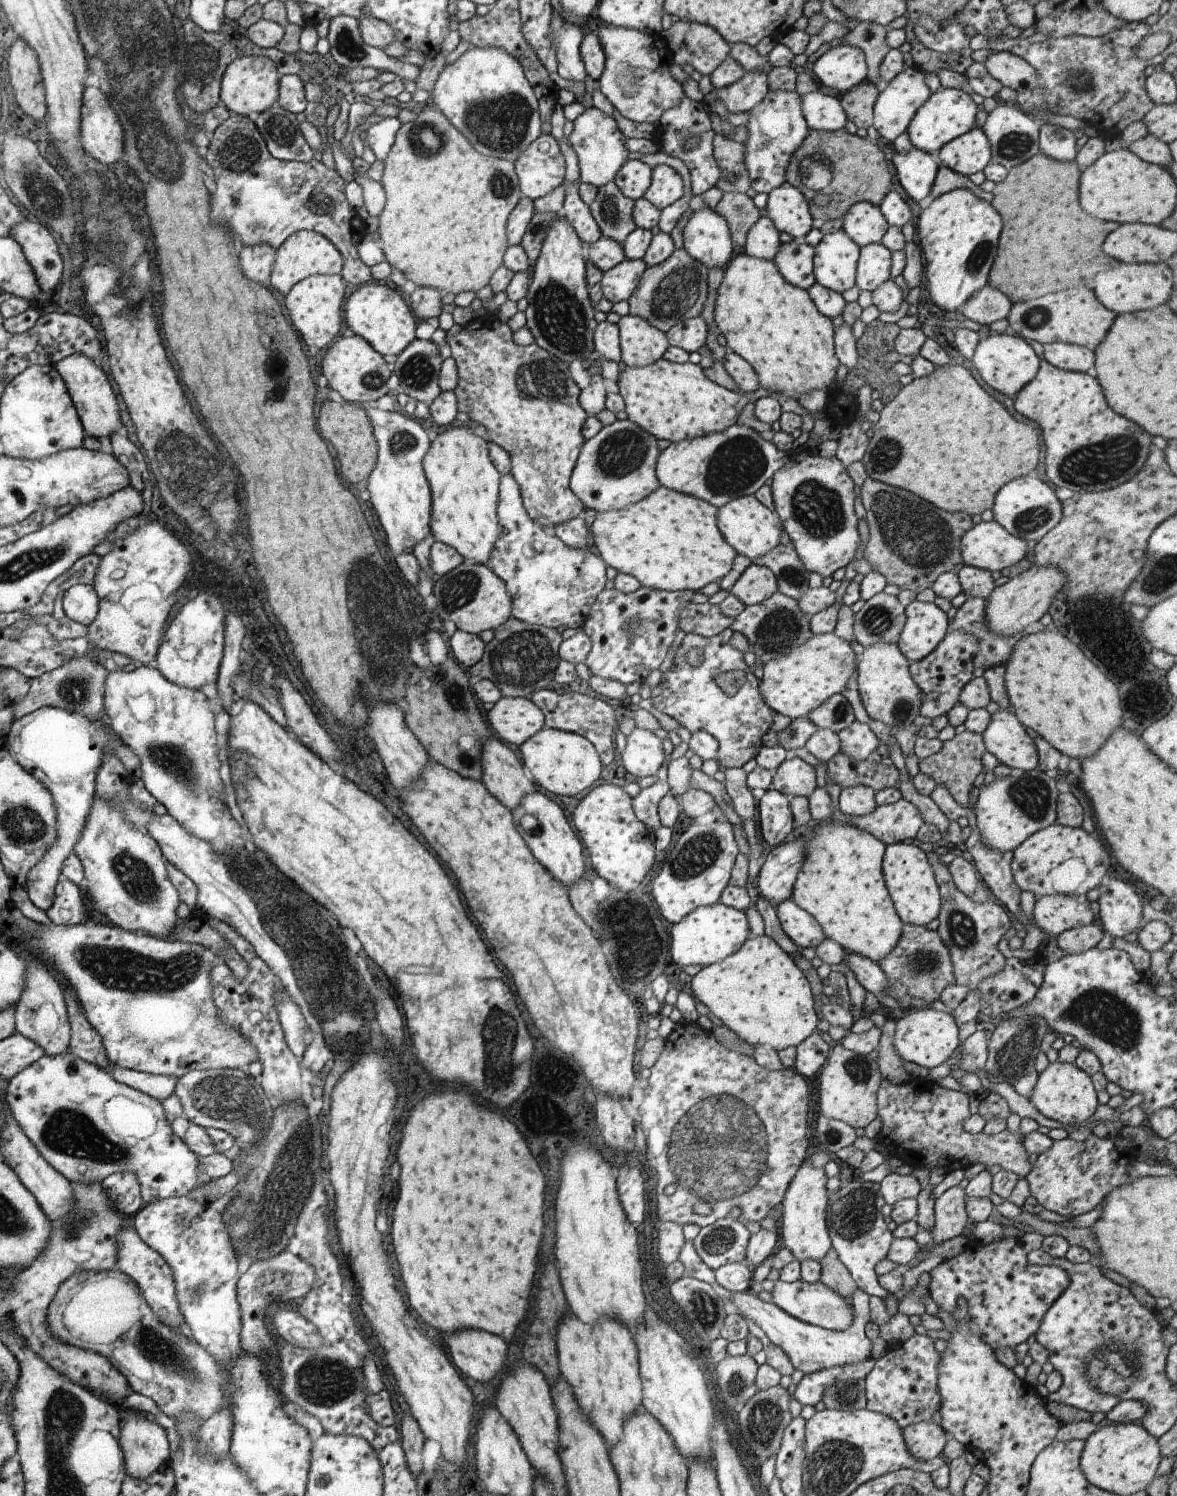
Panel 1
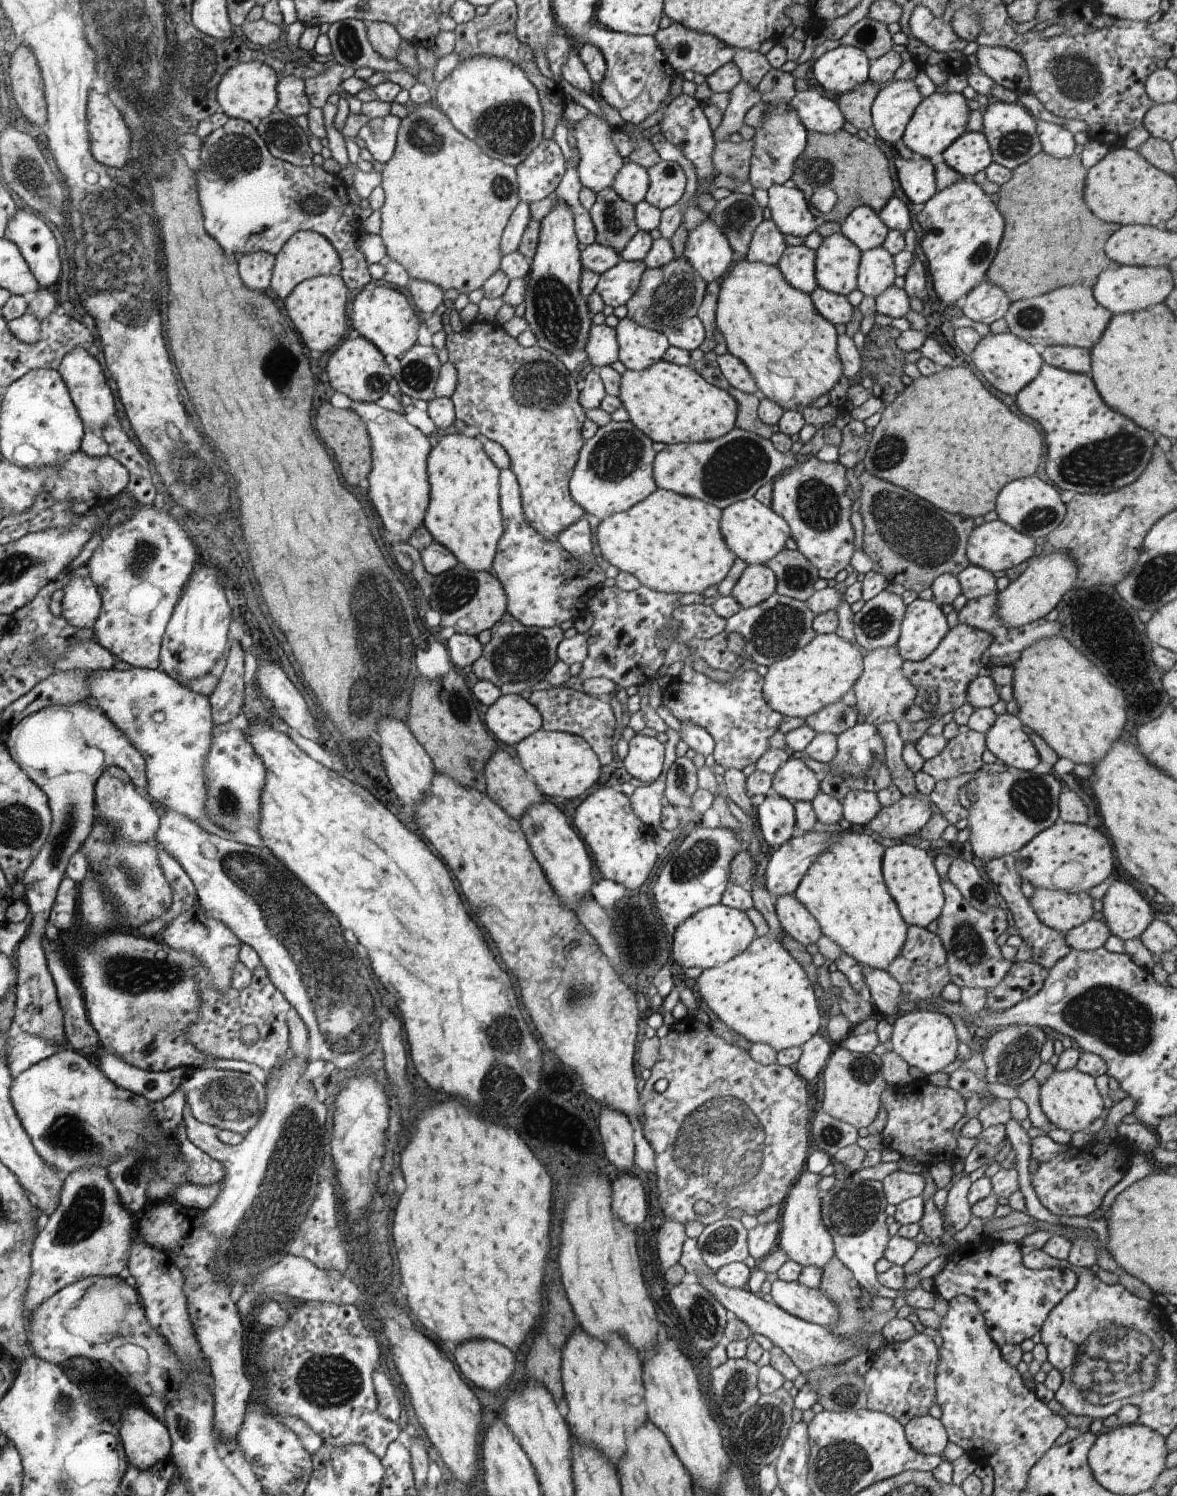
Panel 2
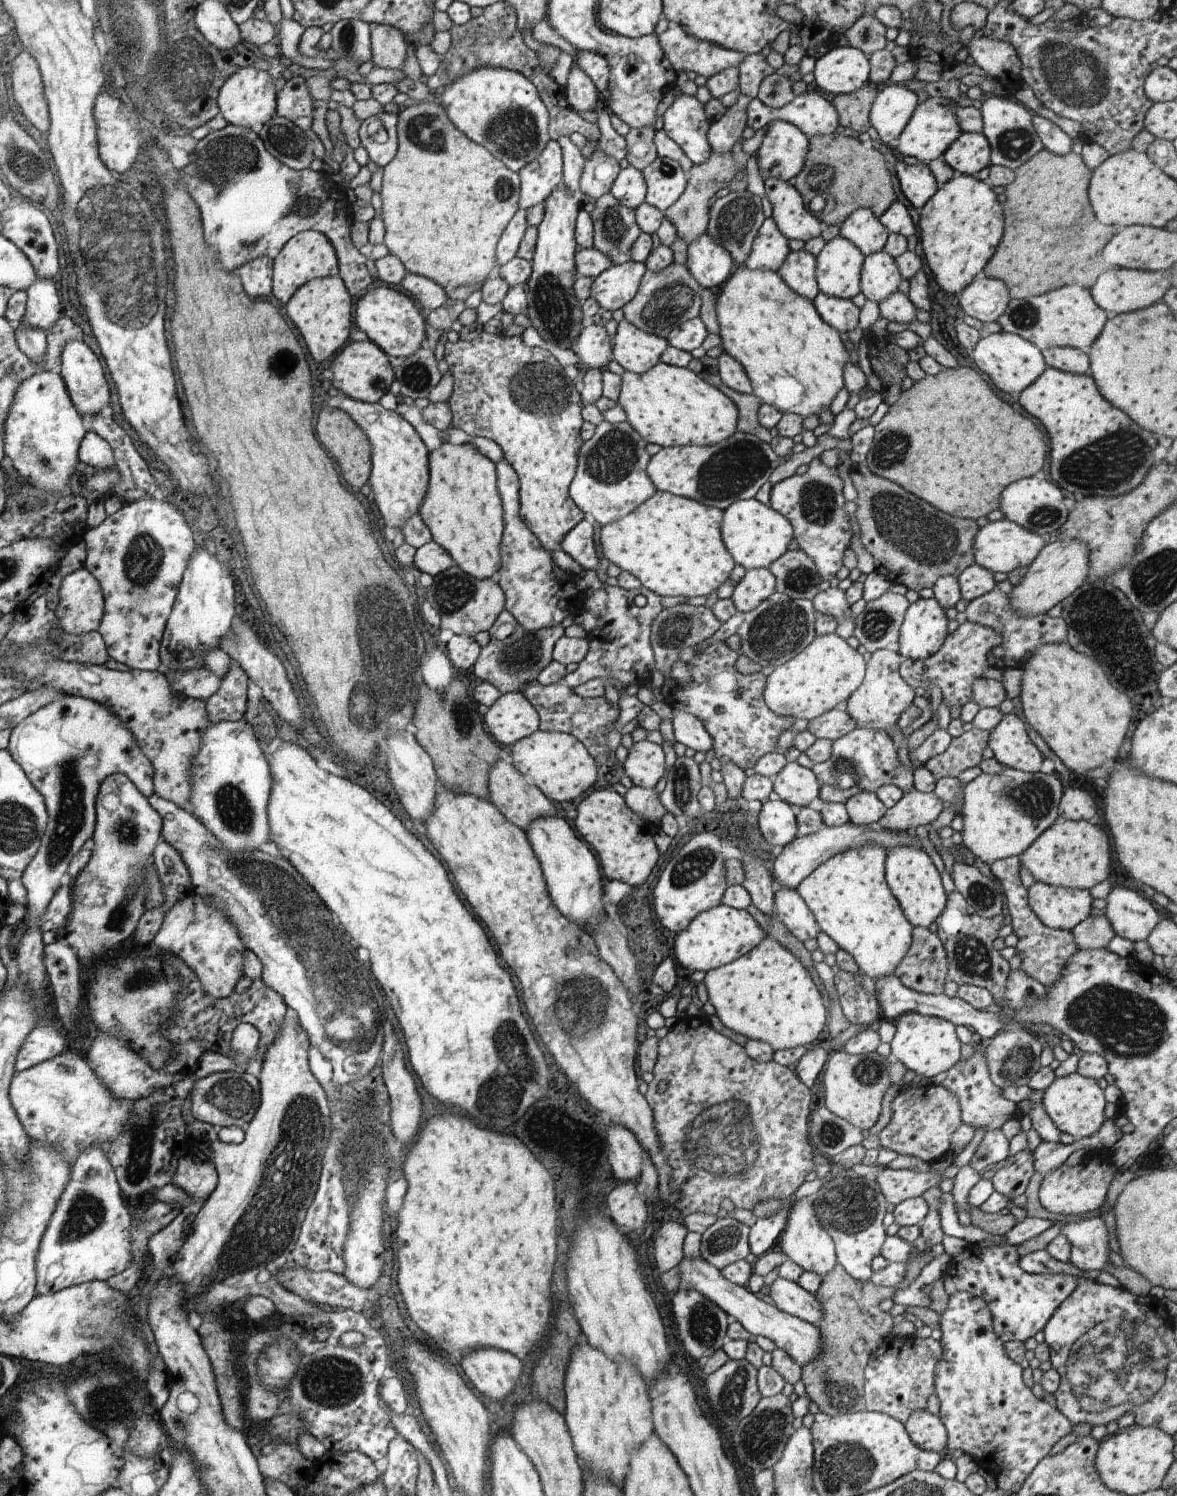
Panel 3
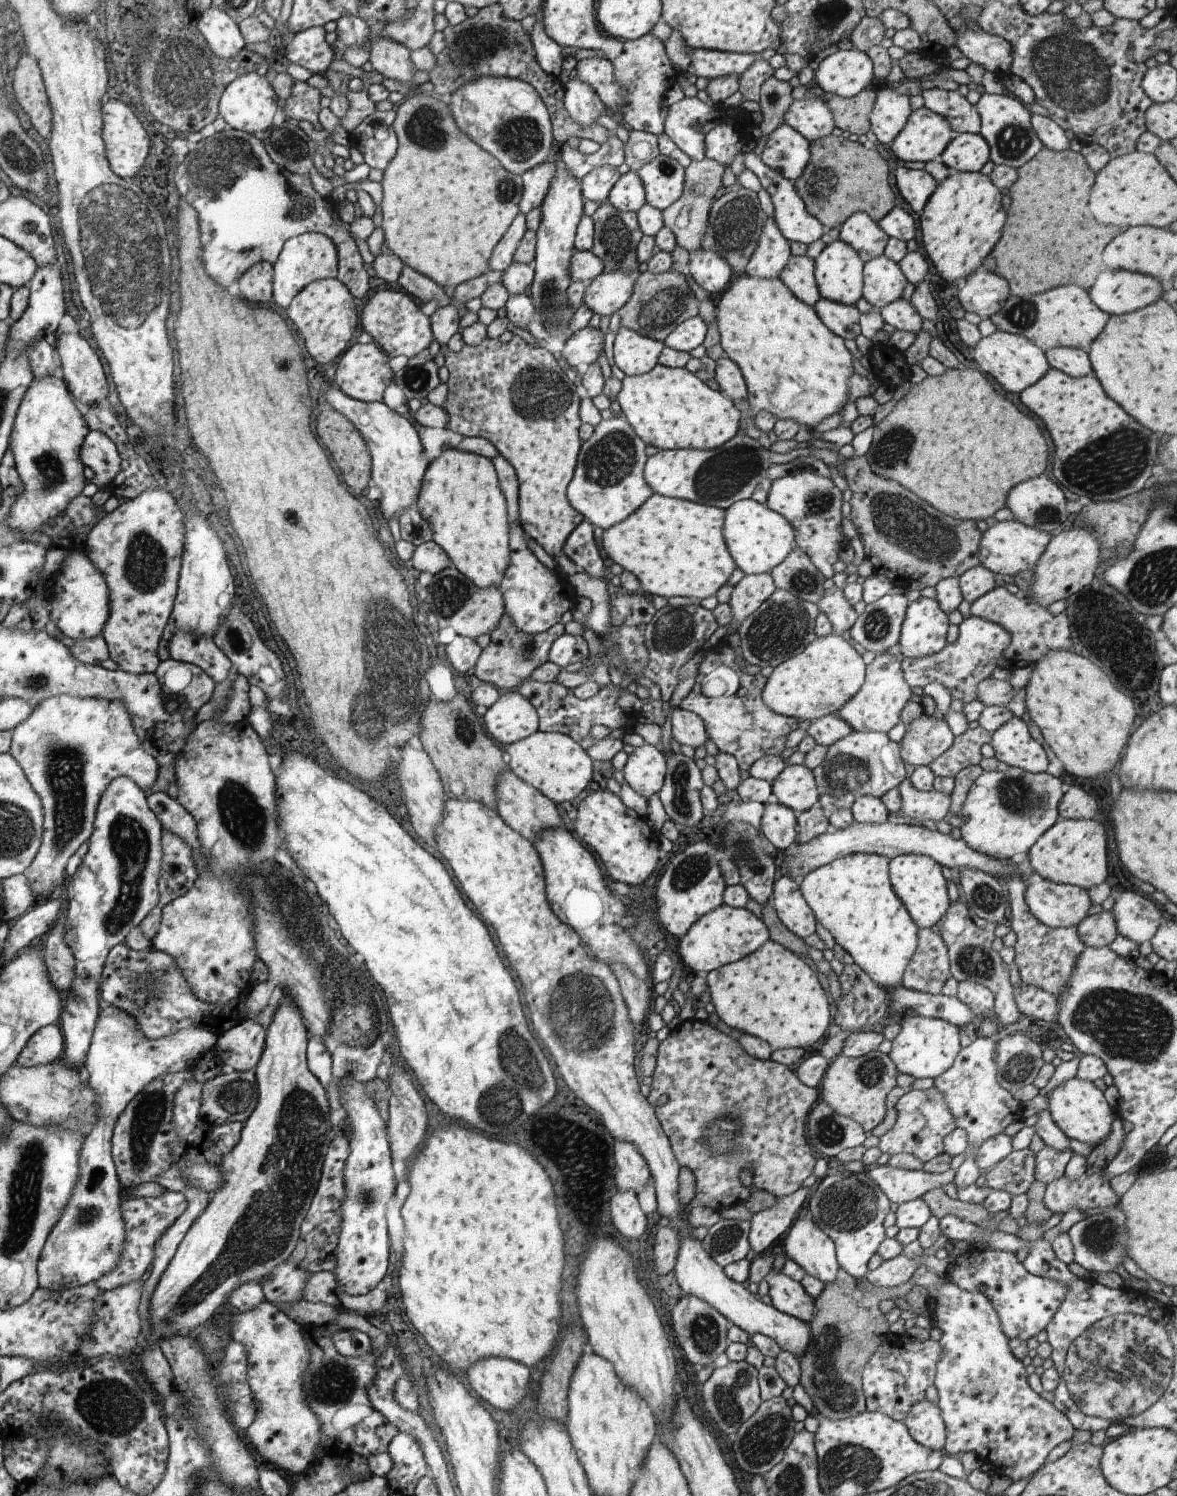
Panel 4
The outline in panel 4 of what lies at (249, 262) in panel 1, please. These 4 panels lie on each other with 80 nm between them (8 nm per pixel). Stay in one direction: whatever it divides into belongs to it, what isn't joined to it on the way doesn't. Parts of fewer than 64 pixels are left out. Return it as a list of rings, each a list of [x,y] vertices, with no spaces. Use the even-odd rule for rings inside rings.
[[[268,262],[254,264],[238,283],[246,300],[256,304],[269,302],[273,298],[273,264]]]

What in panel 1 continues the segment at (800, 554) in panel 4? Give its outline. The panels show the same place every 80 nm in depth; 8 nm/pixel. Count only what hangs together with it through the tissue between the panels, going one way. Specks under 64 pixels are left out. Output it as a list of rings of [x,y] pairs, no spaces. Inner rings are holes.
[[[778,543],[769,553],[756,557],[752,563],[770,568],[776,575],[778,591],[799,599],[808,587],[810,571],[802,564],[795,548]]]

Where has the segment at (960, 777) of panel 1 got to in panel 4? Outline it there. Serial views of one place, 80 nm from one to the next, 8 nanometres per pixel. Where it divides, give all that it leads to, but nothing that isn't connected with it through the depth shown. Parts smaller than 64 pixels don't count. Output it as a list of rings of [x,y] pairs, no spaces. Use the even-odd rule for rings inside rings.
[[[970,728],[954,738],[952,746],[938,756],[929,768],[936,777],[956,777],[964,768],[978,765],[983,756],[981,748],[991,743],[991,733],[984,728]]]

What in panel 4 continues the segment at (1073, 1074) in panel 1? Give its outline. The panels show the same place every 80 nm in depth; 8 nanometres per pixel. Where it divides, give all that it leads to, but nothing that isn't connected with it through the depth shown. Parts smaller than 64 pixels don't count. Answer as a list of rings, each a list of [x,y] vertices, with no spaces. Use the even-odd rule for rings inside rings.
[[[1077,1077],[1062,1082],[1056,1090],[1052,1090],[1048,1104],[1052,1120],[1069,1140],[1074,1139],[1092,1147],[1098,1146],[1108,1138],[1112,1123],[1118,1117],[1116,1112],[1112,1112],[1112,1107],[1108,1105],[1102,1091],[1092,1082]]]

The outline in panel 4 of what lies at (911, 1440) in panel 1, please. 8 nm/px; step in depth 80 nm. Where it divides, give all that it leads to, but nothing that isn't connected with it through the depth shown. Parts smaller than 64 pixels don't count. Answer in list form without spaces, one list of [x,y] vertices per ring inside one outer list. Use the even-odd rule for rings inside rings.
[[[927,1398],[916,1402],[903,1421],[913,1440],[921,1446],[943,1451],[947,1438],[946,1424],[938,1404]]]

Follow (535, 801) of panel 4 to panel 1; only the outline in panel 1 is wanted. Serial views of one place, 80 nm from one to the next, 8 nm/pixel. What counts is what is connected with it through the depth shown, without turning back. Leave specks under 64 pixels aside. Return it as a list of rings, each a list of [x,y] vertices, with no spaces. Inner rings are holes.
[[[496,734],[483,742],[480,762],[485,787],[510,810],[526,793],[536,791],[532,776]]]

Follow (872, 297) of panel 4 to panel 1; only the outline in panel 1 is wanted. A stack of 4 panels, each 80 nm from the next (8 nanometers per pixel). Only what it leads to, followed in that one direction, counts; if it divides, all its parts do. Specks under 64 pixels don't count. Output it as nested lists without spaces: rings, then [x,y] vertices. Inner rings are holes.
[[[881,242],[863,246],[857,262],[855,284],[872,292],[886,279],[891,278],[891,252]]]

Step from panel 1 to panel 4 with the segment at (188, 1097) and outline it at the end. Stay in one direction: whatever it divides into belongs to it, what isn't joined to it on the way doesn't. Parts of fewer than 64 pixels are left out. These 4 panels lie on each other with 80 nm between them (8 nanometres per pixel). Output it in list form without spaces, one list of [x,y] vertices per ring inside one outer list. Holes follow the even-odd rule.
[[[226,1070],[217,1077],[206,1081],[203,1085],[203,1103],[201,1112],[213,1125],[223,1123],[244,1123],[257,1108],[257,1100],[260,1098],[260,1089],[256,1086],[255,1070],[234,1071]]]

